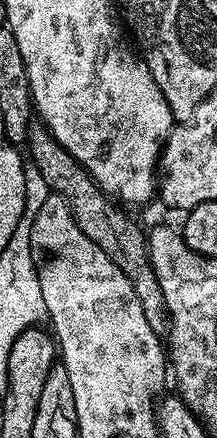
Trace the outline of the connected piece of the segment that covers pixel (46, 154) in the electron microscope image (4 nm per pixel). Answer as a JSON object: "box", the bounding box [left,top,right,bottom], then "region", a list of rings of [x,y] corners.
{"box":[26,121,169,333],"region":[[[40,121],[33,122],[26,134],[28,151],[33,161],[33,168],[40,173],[47,188],[62,196],[73,213],[73,219],[80,226],[90,241],[94,241],[100,249],[107,253],[108,257],[116,263],[116,267],[130,281],[136,290],[136,297],[140,301],[141,308],[148,320],[148,325],[154,331],[164,333],[169,330],[169,316],[163,305],[163,290],[151,267],[149,257],[149,244],[144,231],[140,231],[137,225],[124,214],[115,202],[109,199],[104,191],[99,189],[93,178],[72,158]]]}

